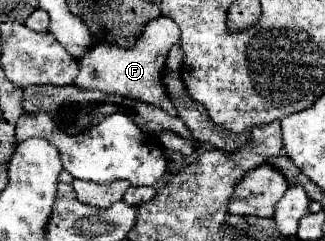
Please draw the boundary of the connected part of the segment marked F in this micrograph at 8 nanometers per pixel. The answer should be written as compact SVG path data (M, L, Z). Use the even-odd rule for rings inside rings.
M159 16L145 26L141 38L133 48L125 50L113 44L95 44L85 56L77 60L79 76L75 78L73 84L79 86L81 90L99 90L103 94L117 94L159 106L167 114L177 114L173 102L169 102L169 96L165 94L165 84L163 84L167 52L177 42L179 42L179 26L171 18Z

